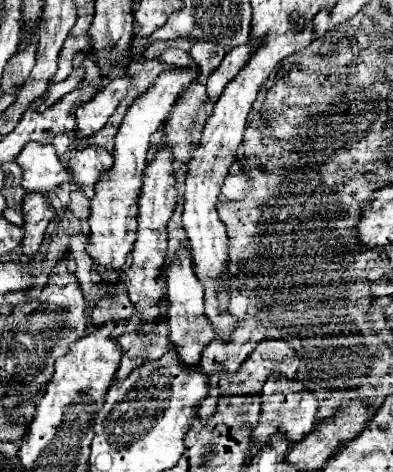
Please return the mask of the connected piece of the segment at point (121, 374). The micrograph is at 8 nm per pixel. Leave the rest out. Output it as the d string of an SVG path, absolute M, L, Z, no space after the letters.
M160 324L160 332L156 332L156 336L136 336L136 330L118 336L116 342L122 350L122 360L116 370L116 380L124 380L134 368L142 366L144 362L152 362L164 356L172 348L168 336L170 330L166 324Z

